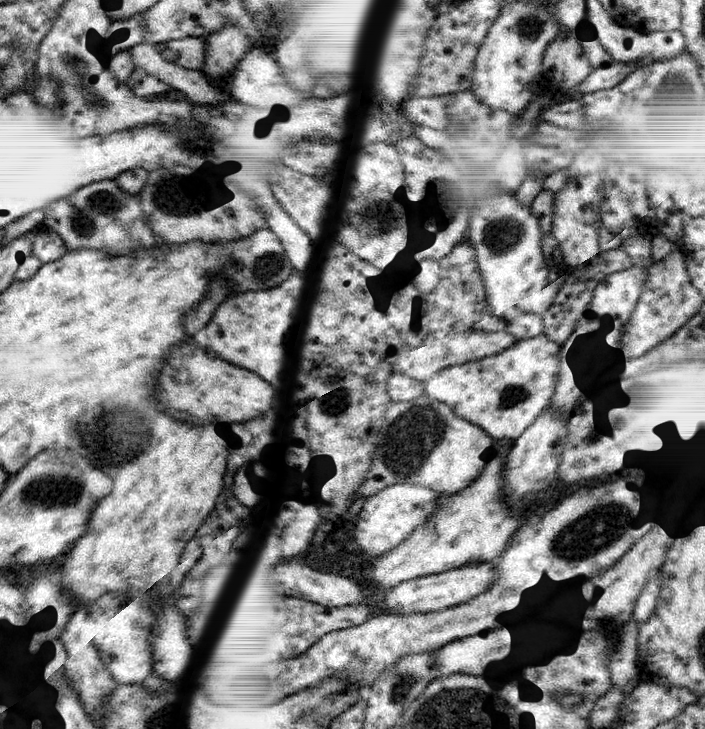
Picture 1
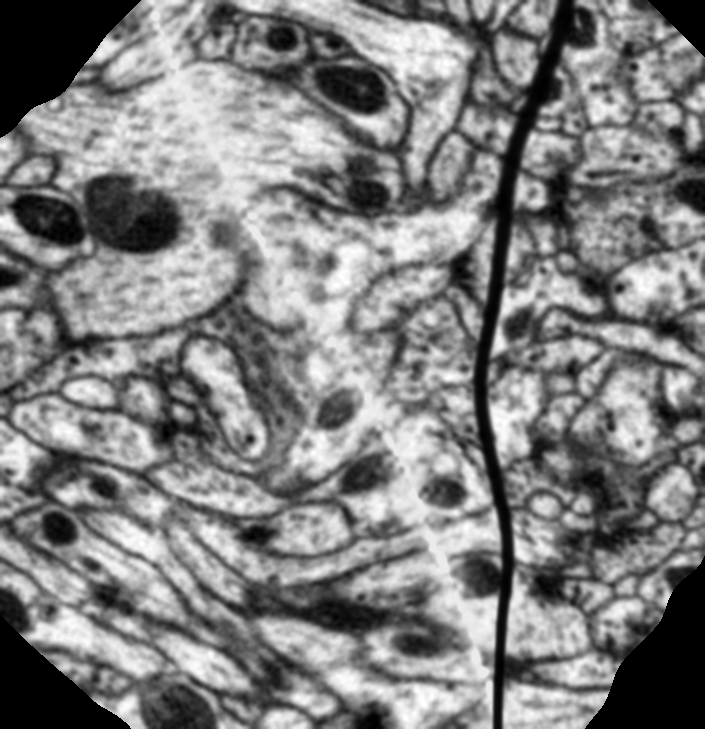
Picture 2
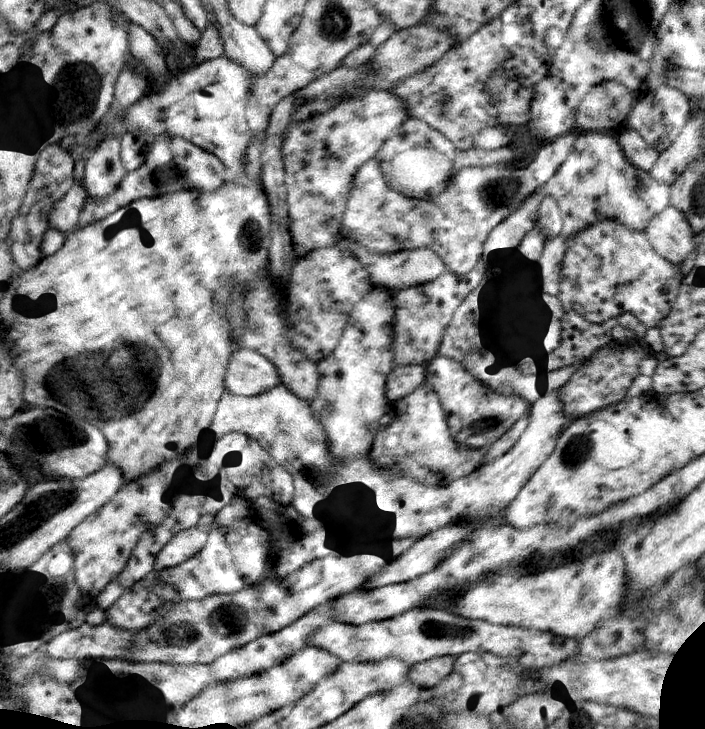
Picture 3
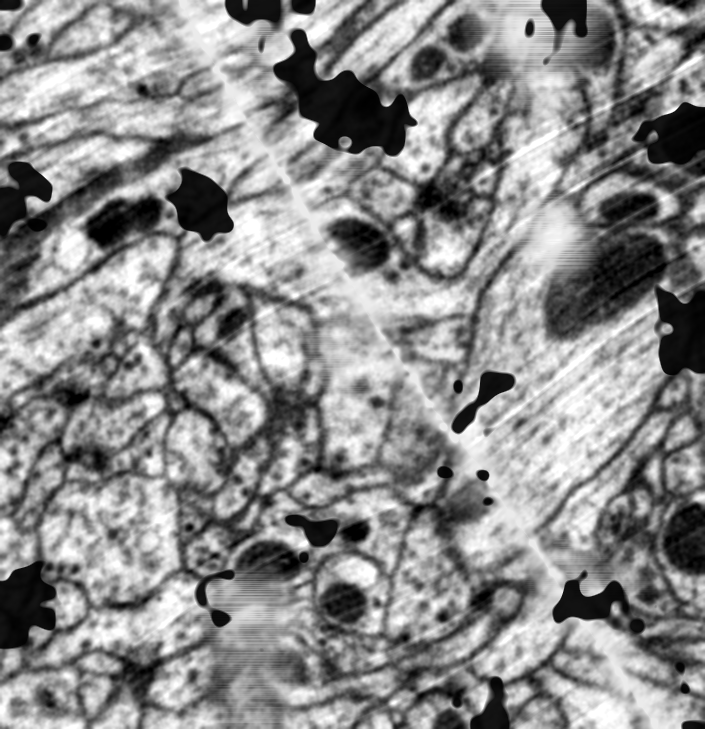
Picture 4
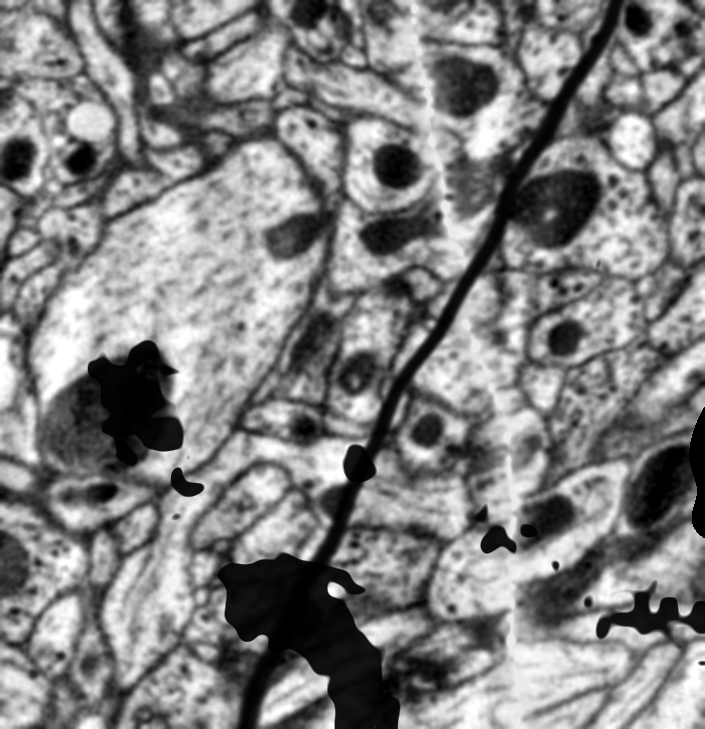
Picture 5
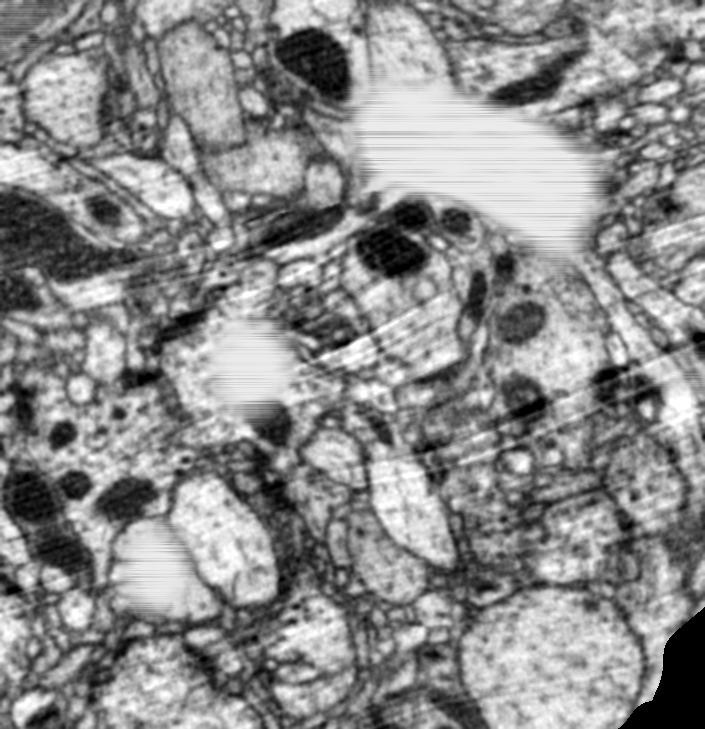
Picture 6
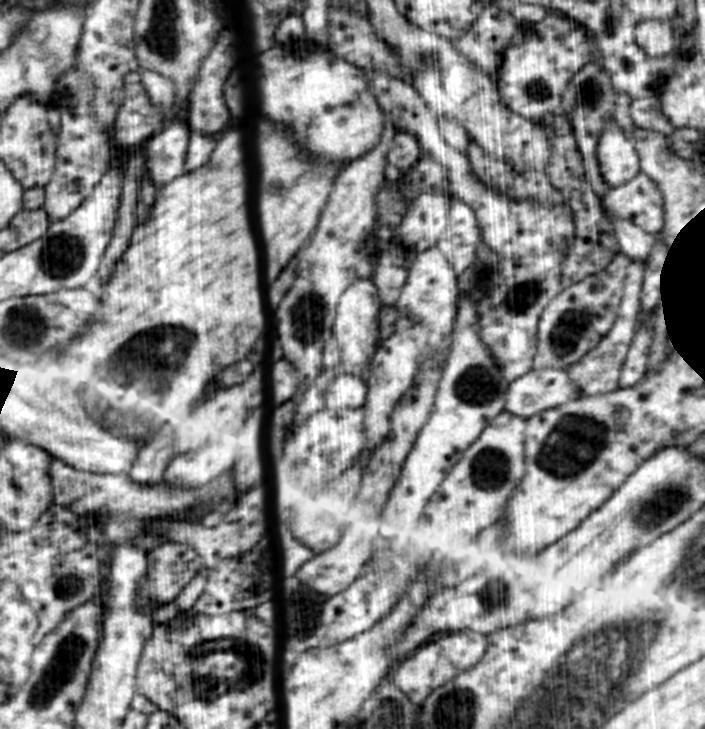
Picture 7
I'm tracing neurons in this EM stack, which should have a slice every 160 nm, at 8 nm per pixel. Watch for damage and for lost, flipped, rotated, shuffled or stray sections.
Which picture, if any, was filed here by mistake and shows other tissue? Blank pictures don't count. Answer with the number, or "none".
6

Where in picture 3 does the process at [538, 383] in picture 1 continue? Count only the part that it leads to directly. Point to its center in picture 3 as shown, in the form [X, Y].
[479, 419]

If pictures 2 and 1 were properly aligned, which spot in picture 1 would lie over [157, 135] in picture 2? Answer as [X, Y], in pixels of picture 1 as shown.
[53, 342]

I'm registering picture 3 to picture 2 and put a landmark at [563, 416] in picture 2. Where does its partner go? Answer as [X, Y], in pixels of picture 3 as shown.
[566, 254]

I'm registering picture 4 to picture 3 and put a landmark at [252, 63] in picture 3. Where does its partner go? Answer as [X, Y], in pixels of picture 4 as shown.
[514, 663]

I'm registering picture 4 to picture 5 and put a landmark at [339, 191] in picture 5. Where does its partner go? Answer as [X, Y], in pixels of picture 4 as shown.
[408, 571]

